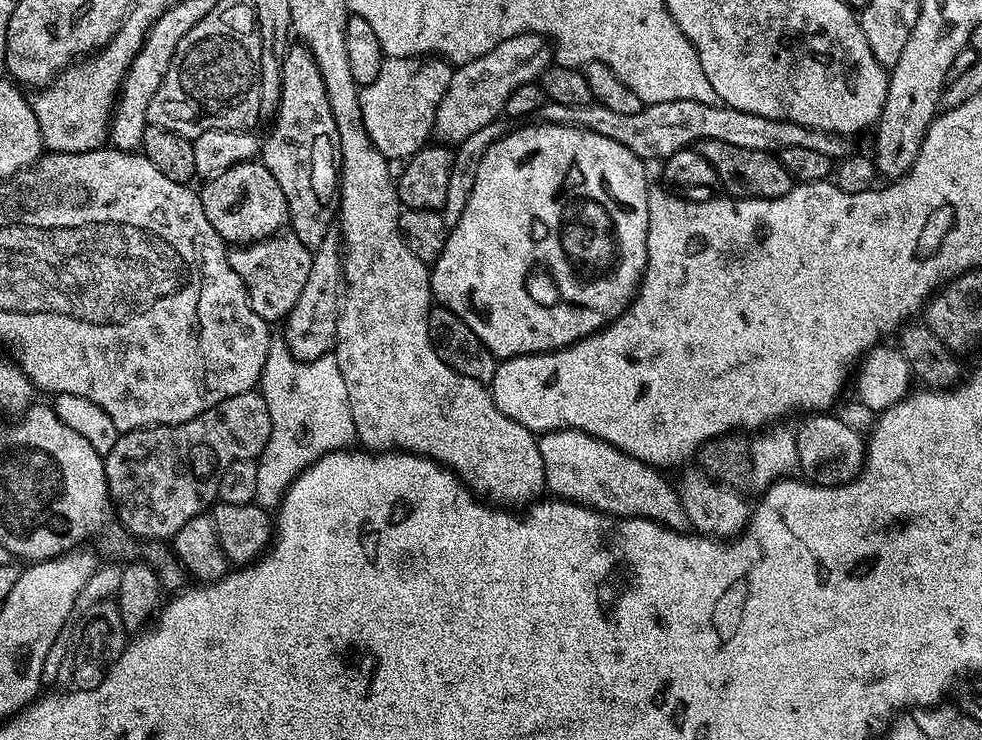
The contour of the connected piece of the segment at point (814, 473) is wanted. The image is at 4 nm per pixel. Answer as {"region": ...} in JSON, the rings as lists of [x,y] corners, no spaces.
{"region":[[[812,414],[809,415],[807,418],[804,418],[804,421],[800,424],[800,429],[795,429],[794,432],[796,438],[796,446],[798,448],[798,462],[800,463],[799,471],[801,473],[804,472],[803,479],[805,481],[811,482],[813,485],[816,486],[835,486],[838,484],[846,484],[849,480],[852,480],[857,476],[860,472],[860,469],[863,468],[864,462],[866,459],[866,440],[861,433],[857,432],[855,427],[849,421],[846,420],[839,420],[835,416],[835,414]]]}

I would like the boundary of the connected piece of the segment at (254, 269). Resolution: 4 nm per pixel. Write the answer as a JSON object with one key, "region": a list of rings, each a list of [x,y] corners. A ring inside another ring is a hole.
{"region":[[[277,234],[269,240],[233,247],[228,253],[228,261],[234,274],[242,278],[254,314],[269,322],[283,322],[288,319],[290,310],[294,310],[302,289],[306,287],[312,254],[313,249],[302,246],[296,236]]]}

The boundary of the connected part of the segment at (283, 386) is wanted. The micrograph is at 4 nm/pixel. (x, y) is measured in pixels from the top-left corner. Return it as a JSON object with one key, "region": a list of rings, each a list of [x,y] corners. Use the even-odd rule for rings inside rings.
{"region":[[[273,339],[258,391],[270,410],[272,429],[262,454],[256,460],[258,490],[255,503],[265,510],[272,510],[279,505],[284,489],[299,472],[305,472],[327,452],[347,449],[351,445],[348,443],[356,440],[356,427],[354,414],[350,414],[346,378],[342,378],[342,370],[338,370],[335,355],[329,354],[317,360],[296,360],[283,339]]]}

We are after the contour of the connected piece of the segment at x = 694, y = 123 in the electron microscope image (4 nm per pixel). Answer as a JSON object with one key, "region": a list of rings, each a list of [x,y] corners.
{"region":[[[548,100],[536,116],[541,123],[570,125],[584,128],[594,134],[602,134],[602,138],[614,138],[614,142],[622,142],[626,150],[630,150],[645,162],[663,162],[678,150],[699,145],[702,140],[730,142],[730,146],[773,154],[790,146],[806,146],[806,150],[818,150],[833,158],[843,157],[846,152],[845,137],[836,136],[833,132],[819,132],[813,128],[798,126],[789,120],[770,120],[746,114],[742,110],[734,110],[719,103],[662,102],[641,107],[638,114],[614,114],[614,110],[595,102],[582,106],[564,106],[562,103]]]}

